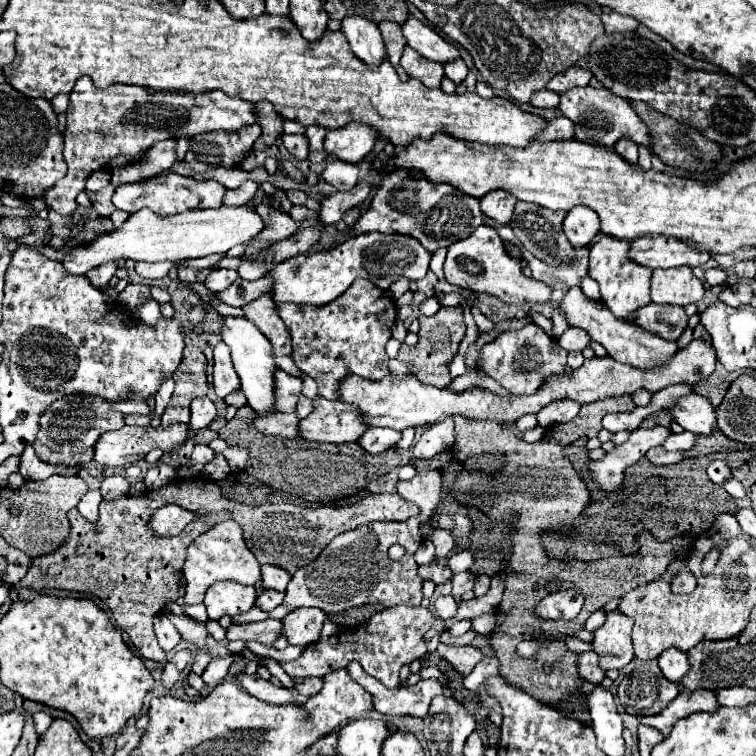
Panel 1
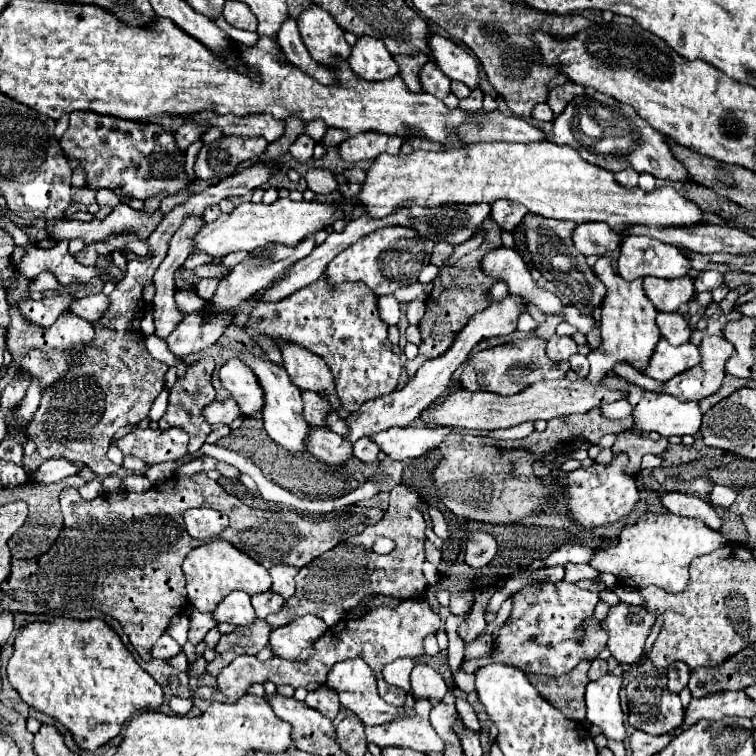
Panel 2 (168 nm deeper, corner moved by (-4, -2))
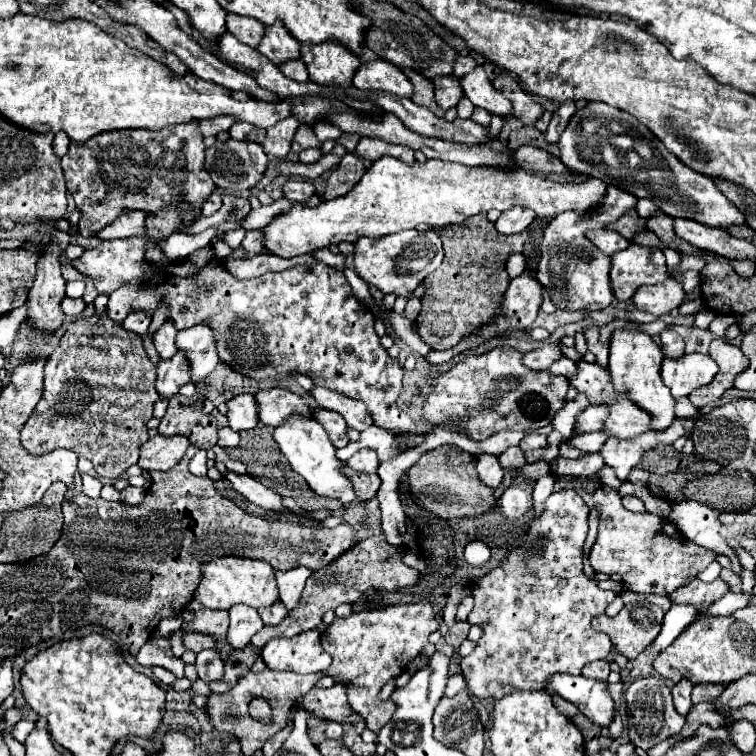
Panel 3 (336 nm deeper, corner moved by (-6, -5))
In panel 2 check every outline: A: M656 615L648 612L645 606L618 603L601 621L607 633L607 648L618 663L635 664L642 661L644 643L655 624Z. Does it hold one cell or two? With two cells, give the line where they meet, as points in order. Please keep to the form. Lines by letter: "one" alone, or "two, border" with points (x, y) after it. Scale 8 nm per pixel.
A: one

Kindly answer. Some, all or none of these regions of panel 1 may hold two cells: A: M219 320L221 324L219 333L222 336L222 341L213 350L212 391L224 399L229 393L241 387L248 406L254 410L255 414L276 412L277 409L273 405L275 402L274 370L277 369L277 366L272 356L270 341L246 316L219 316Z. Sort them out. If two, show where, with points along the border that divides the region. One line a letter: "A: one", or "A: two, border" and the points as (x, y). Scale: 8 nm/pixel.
A: two, border (223, 340), (230, 351), (232, 365), (241, 386)

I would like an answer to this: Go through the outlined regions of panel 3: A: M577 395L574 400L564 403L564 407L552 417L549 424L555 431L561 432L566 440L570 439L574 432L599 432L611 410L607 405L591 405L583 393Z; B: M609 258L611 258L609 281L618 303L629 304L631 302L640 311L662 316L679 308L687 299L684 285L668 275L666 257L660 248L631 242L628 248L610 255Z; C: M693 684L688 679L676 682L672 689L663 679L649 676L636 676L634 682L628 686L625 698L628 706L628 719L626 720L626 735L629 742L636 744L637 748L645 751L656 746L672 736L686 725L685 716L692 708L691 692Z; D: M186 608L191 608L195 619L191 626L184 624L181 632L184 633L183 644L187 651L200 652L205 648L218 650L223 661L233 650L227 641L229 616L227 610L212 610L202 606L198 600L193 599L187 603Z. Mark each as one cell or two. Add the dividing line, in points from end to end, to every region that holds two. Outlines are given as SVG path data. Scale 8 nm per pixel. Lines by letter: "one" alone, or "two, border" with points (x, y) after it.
A: two, border (591, 405), (588, 405), (576, 415), (574, 421), (575, 431)
B: two, border (670, 276), (660, 283), (642, 285), (631, 296), (630, 301)
C: two, border (671, 689), (670, 695), (673, 706), (684, 716)
D: two, border (184, 633), (192, 631), (209, 634), (217, 641), (217, 647)

